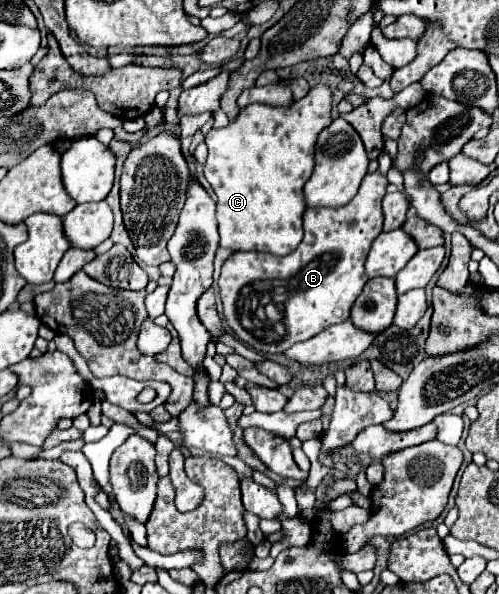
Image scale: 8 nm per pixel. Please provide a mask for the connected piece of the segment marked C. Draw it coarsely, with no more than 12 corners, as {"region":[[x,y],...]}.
{"region":[[327,84],[205,136],[221,246],[283,256],[331,118]]}

